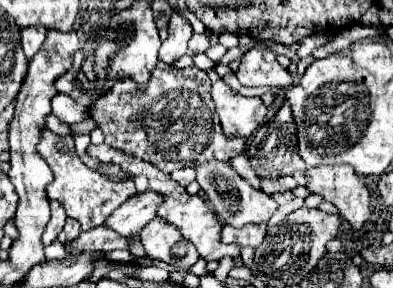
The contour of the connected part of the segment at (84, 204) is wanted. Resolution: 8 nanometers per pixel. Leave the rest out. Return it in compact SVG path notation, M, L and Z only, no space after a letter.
M43 127L41 129L41 141L37 143L37 153L49 163L49 167L51 167L51 171L55 175L55 179L47 185L47 197L51 201L63 203L67 215L77 219L81 223L83 231L89 231L93 227L103 225L107 215L111 215L111 211L115 211L121 203L125 203L129 197L133 197L137 193L135 185L133 185L133 179L111 181L109 177L101 175L99 171L89 169L77 157L71 135L67 135L67 139L65 139L65 137L55 135L47 127Z

